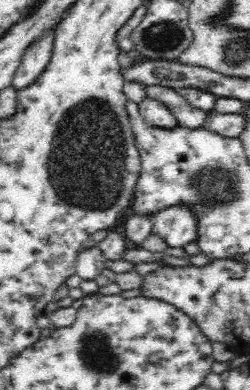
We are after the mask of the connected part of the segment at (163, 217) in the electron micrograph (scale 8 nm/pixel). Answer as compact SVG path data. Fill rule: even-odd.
M187 206L162 209L152 216L152 233L157 234L168 247L182 248L197 239L197 218Z

